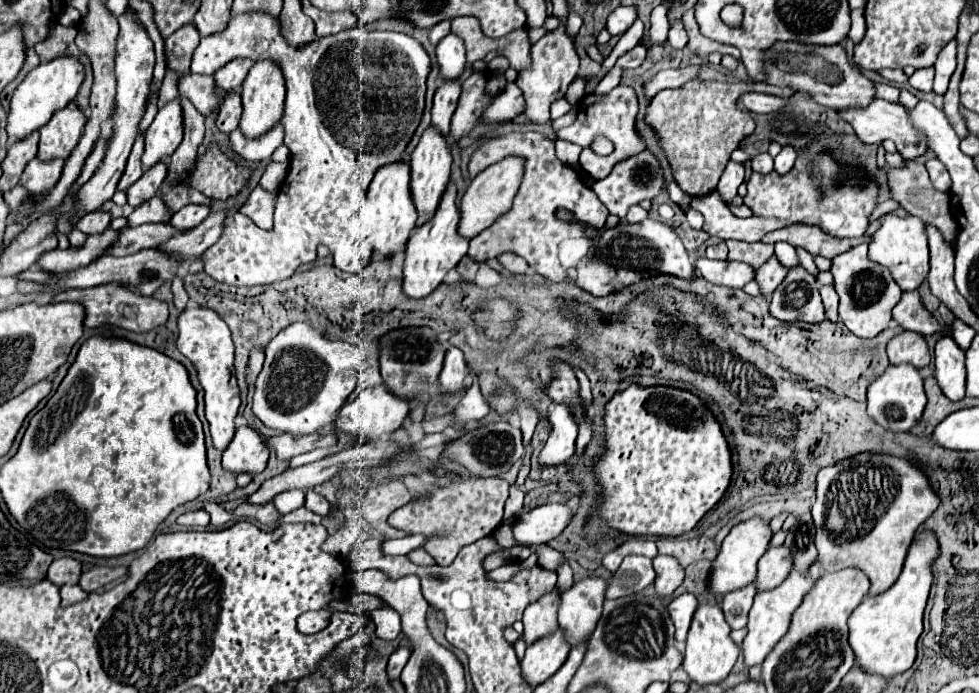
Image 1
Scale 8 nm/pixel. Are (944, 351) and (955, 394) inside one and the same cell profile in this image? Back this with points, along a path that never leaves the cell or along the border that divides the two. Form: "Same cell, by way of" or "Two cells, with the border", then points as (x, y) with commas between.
Same cell, by way of (956, 383)

